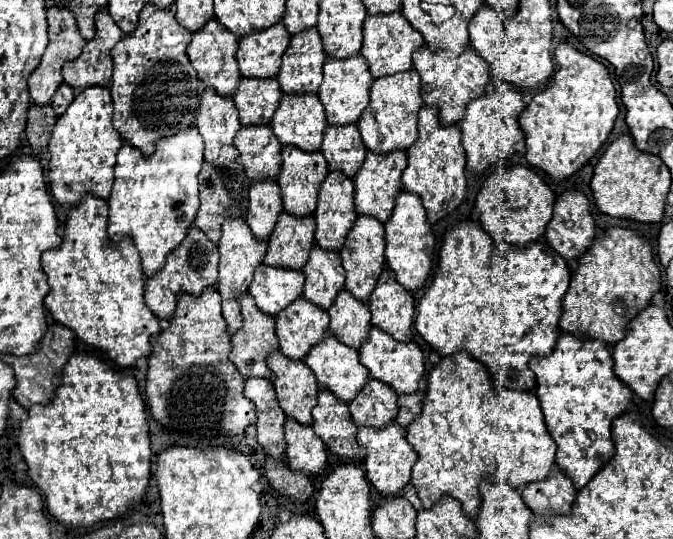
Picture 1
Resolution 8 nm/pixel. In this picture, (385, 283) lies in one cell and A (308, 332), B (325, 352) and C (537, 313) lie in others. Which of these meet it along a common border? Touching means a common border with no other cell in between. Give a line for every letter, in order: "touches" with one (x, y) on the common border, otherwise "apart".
A: apart
B: apart
C: touches (414, 317)

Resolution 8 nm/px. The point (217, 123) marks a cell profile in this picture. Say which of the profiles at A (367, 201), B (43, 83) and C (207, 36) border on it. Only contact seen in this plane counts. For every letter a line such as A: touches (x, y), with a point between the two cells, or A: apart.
A: apart
B: apart
C: touches (217, 92)

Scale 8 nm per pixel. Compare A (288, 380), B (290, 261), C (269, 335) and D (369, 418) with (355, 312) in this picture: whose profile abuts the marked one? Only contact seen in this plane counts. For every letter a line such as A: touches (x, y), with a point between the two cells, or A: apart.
A: apart
B: apart
C: apart
D: apart

